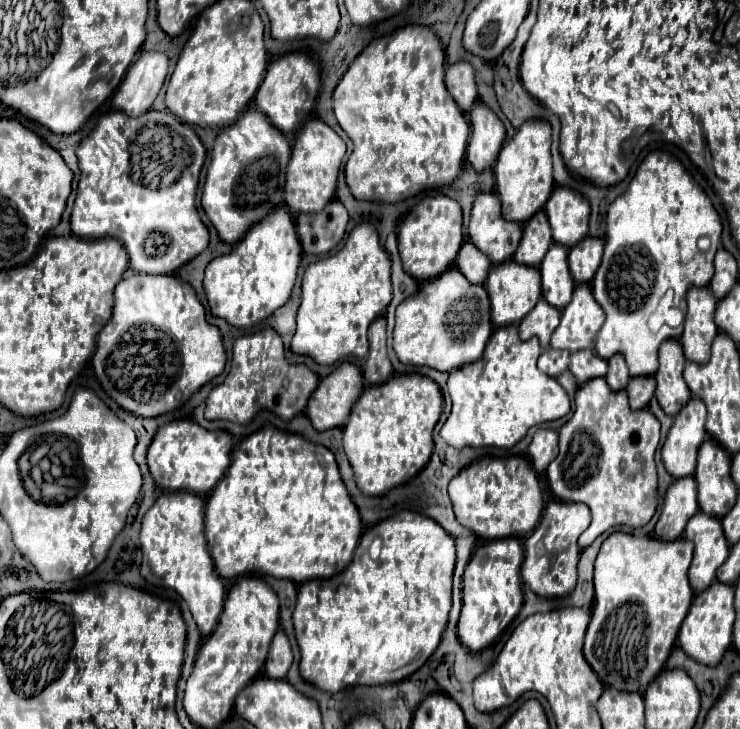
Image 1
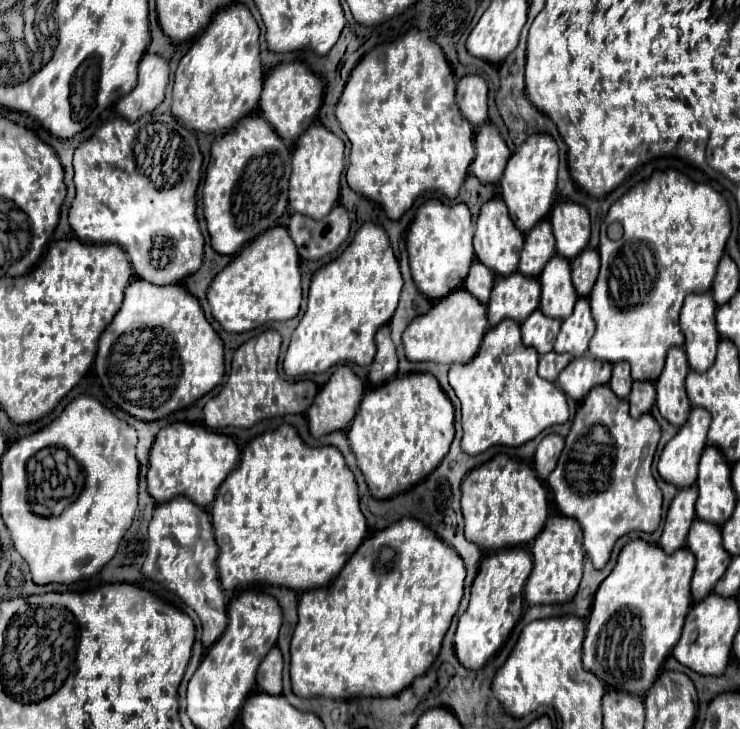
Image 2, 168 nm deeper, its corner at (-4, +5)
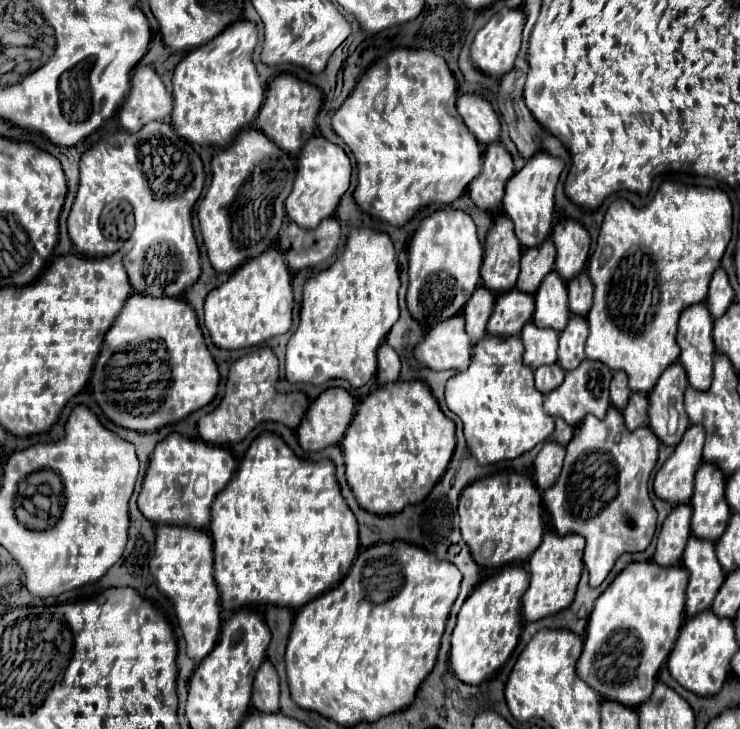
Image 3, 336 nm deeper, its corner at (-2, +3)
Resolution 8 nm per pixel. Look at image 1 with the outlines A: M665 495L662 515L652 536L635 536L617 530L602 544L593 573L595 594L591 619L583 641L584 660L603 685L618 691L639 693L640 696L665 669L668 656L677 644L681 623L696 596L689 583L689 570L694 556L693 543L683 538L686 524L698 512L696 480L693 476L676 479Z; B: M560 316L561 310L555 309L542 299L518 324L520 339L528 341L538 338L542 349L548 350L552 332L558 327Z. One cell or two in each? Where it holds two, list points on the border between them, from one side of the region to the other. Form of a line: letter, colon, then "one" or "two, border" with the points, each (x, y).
A: two, border (652, 535), (662, 541), (682, 538)
B: one

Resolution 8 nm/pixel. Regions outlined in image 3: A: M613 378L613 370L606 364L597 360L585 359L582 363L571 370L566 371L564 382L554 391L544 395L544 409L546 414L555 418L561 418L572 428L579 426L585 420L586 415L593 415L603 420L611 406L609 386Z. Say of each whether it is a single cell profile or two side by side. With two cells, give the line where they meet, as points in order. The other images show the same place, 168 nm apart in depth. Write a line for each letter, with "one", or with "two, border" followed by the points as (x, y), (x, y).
A: one

